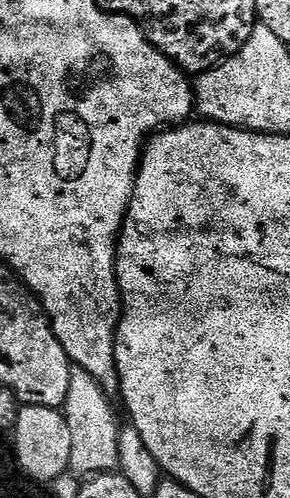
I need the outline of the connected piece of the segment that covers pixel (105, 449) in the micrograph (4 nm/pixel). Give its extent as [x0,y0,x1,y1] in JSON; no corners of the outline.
[63,367,121,478]

